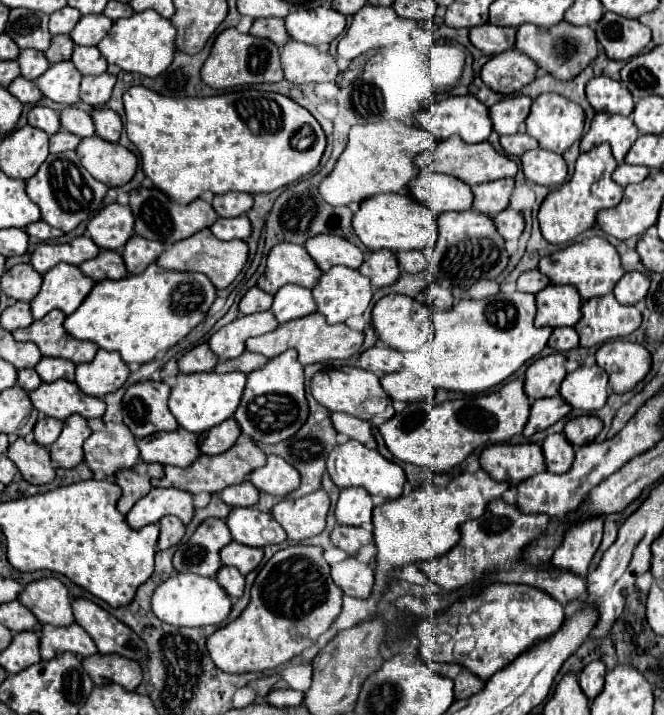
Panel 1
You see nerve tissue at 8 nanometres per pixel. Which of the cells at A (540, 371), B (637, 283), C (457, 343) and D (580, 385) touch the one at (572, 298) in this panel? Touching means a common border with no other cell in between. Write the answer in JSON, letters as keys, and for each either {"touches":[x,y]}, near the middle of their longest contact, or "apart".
{"A":"apart","B":"apart","C":{"touches":[535,317]},"D":"apart"}

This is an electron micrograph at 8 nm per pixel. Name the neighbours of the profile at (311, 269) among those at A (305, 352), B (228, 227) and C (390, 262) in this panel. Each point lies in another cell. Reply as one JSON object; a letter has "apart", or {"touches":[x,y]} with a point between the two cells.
{"A":"apart","B":"apart","C":"apart"}

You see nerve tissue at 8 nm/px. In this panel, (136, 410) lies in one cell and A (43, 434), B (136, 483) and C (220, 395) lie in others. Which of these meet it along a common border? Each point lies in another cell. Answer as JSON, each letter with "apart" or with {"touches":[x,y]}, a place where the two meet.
{"A":"apart","B":"apart","C":{"touches":[170,408]}}

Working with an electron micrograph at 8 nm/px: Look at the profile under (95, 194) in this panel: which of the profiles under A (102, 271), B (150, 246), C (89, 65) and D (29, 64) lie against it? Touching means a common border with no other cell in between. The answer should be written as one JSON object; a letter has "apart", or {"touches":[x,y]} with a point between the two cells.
{"A":"apart","B":"apart","C":"apart","D":"apart"}

